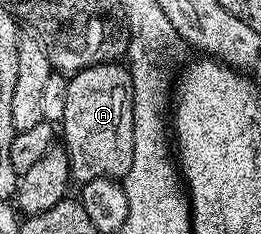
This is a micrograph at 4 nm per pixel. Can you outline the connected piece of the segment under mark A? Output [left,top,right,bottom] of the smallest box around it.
[59,61,135,184]

